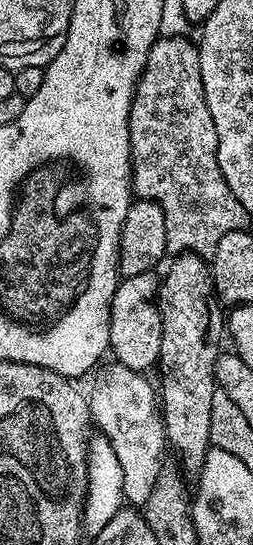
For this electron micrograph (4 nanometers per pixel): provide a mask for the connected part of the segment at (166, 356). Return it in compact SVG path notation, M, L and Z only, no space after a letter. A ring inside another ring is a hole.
M182 253L167 262L168 270L162 273L158 304L162 319L162 351L158 362L158 409L162 414L167 444L180 456L179 468L185 474L199 474L210 448L210 399L218 392L216 361L222 352L220 336L226 333L226 313L216 295L209 262L199 253Z

